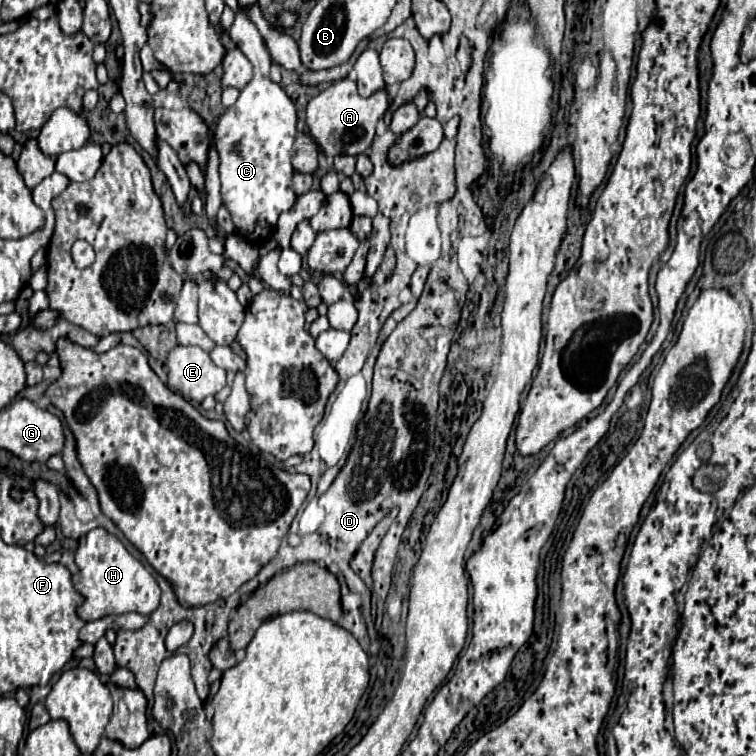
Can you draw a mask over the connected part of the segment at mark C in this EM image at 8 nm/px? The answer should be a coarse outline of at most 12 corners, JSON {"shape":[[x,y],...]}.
{"shape":[[244,13],[254,77],[214,131],[222,203],[262,245],[296,201],[296,109]]}

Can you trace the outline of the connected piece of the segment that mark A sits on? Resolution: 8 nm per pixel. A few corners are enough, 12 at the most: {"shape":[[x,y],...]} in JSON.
{"shape":[[334,81],[306,107],[324,155],[366,153],[390,109],[388,87],[362,97]]}

